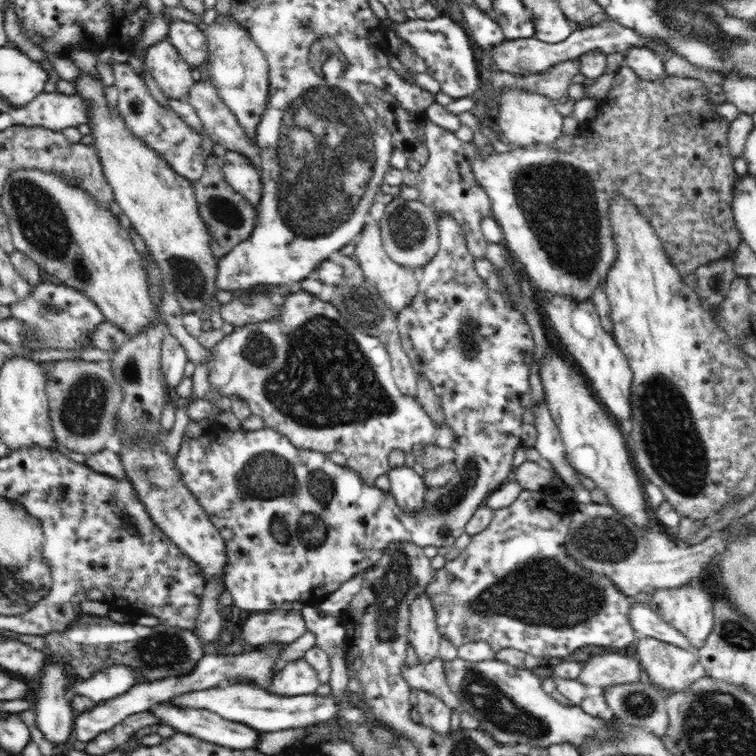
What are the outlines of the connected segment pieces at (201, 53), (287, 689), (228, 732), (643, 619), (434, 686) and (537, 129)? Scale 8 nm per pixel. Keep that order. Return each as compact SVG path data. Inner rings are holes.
M174 20L168 23L167 37L170 43L176 47L180 56L191 66L198 66L207 62L208 41L203 31L203 26Z
M306 659L290 661L271 680L274 693L279 696L300 696L316 693L320 686L317 672Z
M160 703L150 712L164 725L174 727L178 732L194 736L206 742L212 742L231 750L258 750L257 742L260 741L260 734L247 725L231 722L210 710L197 710L196 708L179 708L170 704Z
M634 602L628 612L628 619L632 623L632 629L634 629L637 638L654 637L686 650L693 649L693 646L690 646L690 641L686 639L686 635L680 633L674 625L662 620L646 604Z
M439 657L425 663L414 664L414 666L405 664L401 668L401 675L407 680L412 690L436 693L451 710L455 709L463 715L460 702L447 683L443 661Z
M506 87L499 92L498 115L496 119L500 132L508 138L514 147L527 147L535 144L551 145L562 133L562 115L556 111L555 99L540 93L530 93L528 89L514 89Z

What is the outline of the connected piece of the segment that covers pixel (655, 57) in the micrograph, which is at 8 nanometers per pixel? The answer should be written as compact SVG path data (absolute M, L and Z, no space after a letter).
M632 46L624 53L626 65L642 80L664 80L668 73L664 69L664 58L655 50L643 46Z

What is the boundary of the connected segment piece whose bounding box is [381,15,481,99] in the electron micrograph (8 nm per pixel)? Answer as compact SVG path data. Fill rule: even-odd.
M446 15L438 16L434 20L408 20L404 23L388 23L382 21L386 30L394 31L401 40L410 43L416 49L416 55L420 55L426 63L426 71L432 75L440 84L441 92L452 96L454 99L470 97L476 90L480 89L479 64L474 57L474 50L470 38L454 20Z

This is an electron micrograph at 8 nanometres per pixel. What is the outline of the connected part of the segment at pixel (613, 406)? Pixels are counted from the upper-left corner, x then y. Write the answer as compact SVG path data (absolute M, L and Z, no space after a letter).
M544 296L548 298L546 302L546 314L550 318L552 328L556 330L560 342L564 344L566 354L574 362L574 365L582 371L586 377L588 385L596 398L608 410L612 412L614 418L620 422L628 420L631 415L631 382L632 369L629 367L627 357L622 353L616 343L615 336L606 331L600 322L600 315L591 299L576 302L570 297L564 296Z

